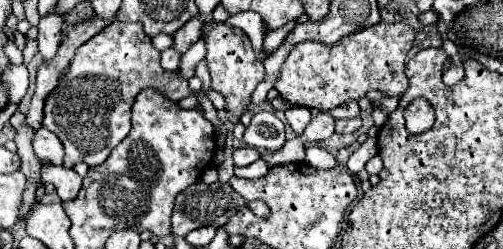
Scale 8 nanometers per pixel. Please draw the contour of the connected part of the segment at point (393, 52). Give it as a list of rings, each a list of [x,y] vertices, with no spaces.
[[[380,22],[352,32],[336,44],[324,44],[316,40],[300,42],[292,48],[284,62],[282,98],[294,106],[316,108],[320,112],[330,112],[346,100],[360,100],[370,90],[380,90],[392,98],[402,98],[408,90],[404,66],[412,44],[414,28],[402,22]]]

